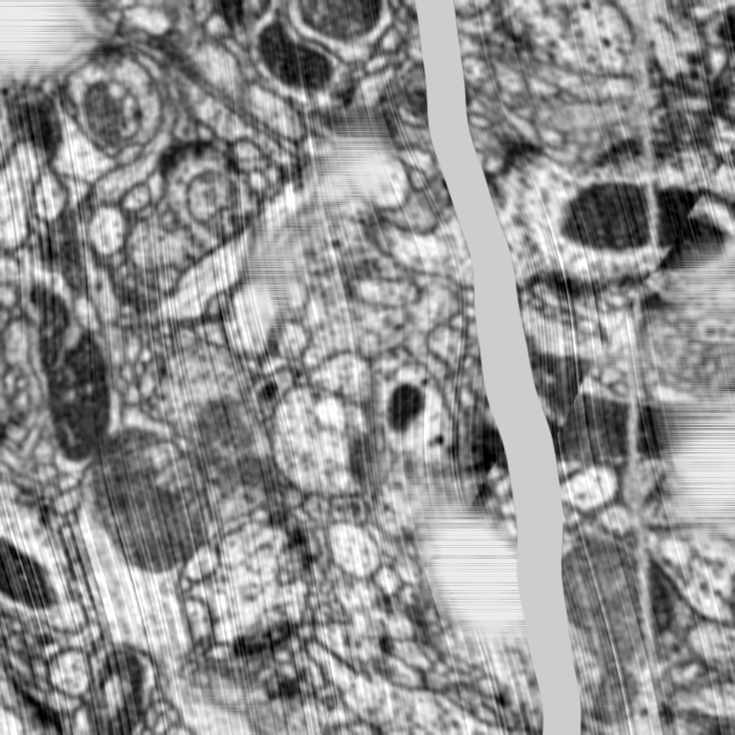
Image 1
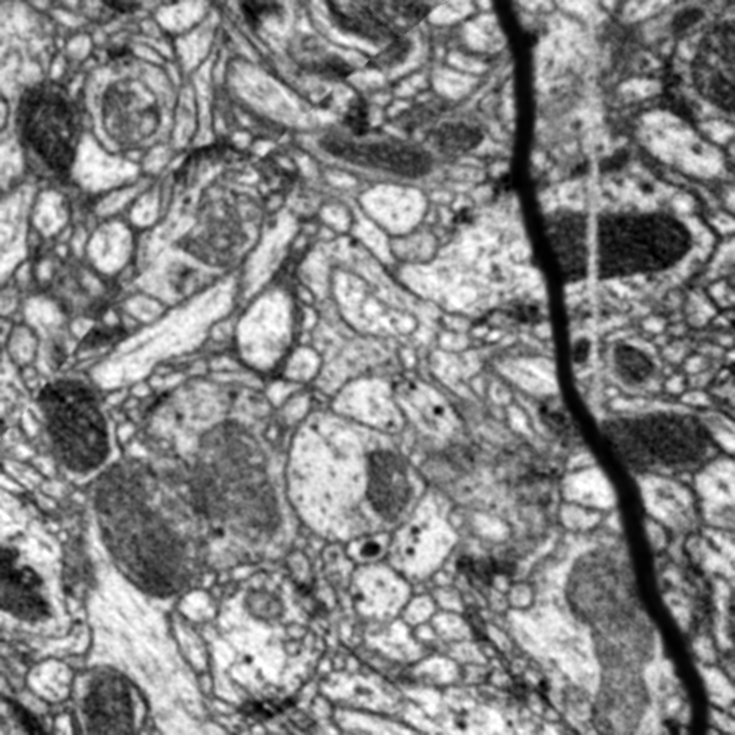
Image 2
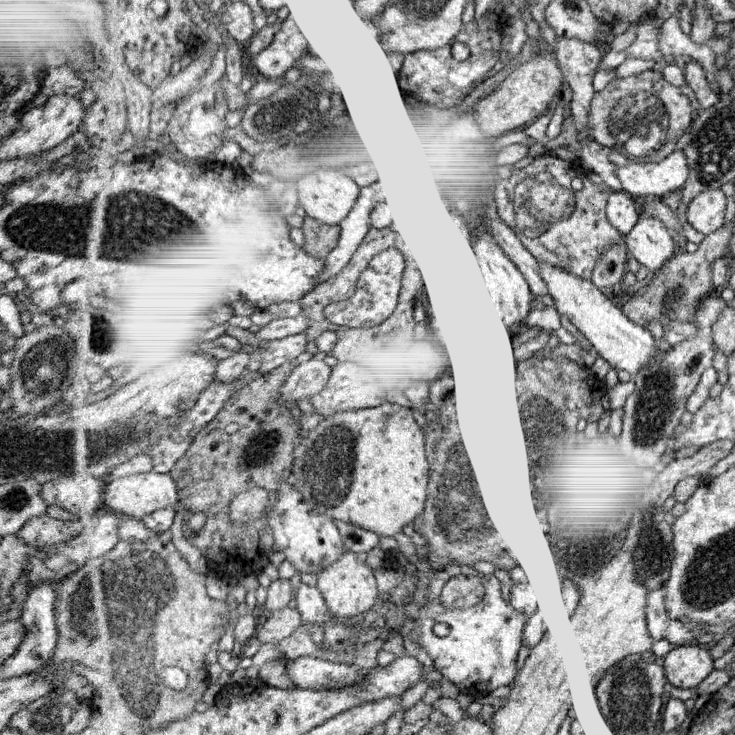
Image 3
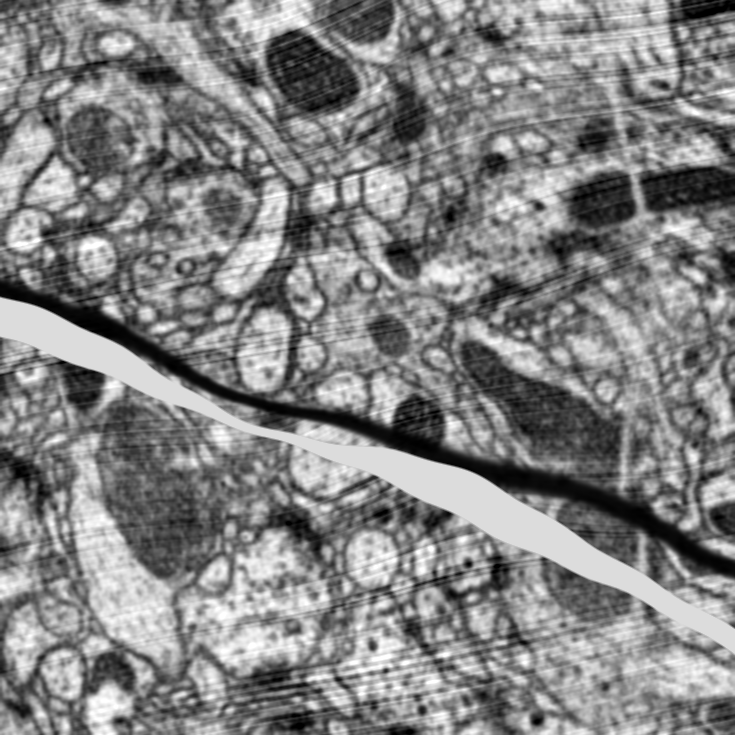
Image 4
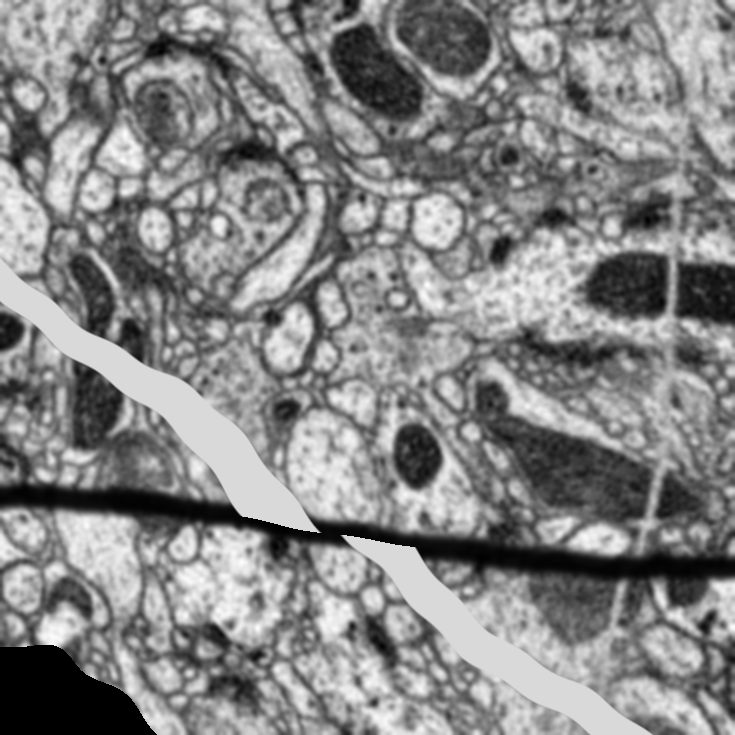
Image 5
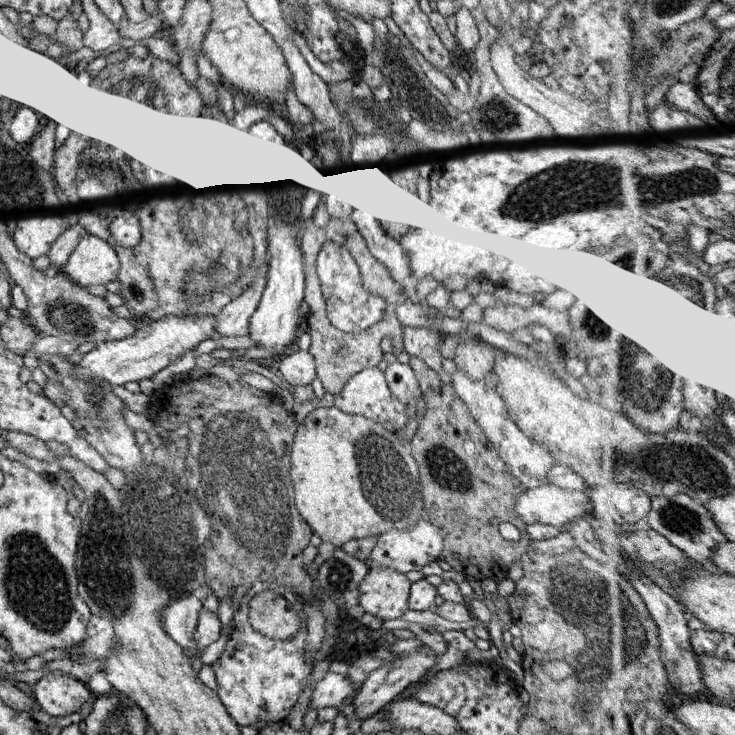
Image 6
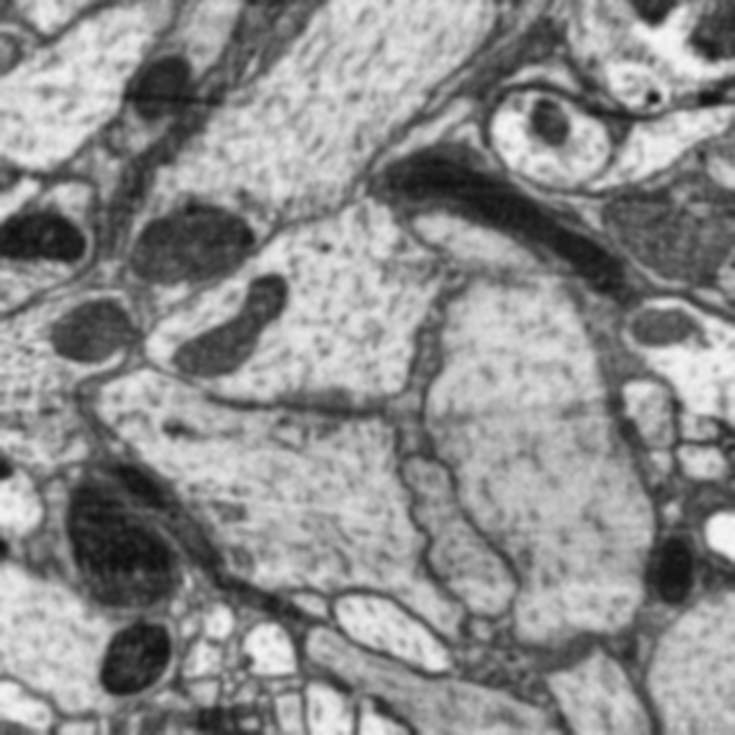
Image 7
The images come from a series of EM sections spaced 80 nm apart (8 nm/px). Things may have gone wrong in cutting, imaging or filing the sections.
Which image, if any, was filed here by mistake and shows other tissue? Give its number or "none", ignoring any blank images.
7

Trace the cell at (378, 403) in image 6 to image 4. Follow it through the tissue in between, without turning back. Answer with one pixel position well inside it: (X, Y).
(348, 393)

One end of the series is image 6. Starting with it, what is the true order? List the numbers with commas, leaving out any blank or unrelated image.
6, 3, 2, 1, 5, 4

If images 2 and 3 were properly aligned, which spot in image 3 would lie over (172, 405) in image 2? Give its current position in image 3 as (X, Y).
(580, 381)

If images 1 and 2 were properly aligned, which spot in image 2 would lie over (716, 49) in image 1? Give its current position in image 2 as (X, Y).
(661, 41)

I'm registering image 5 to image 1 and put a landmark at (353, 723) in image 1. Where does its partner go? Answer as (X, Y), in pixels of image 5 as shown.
(340, 734)

